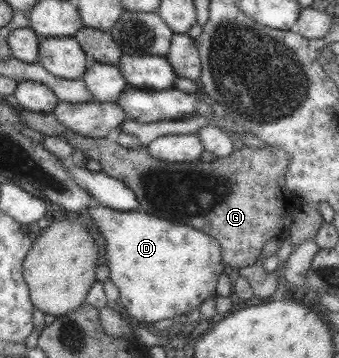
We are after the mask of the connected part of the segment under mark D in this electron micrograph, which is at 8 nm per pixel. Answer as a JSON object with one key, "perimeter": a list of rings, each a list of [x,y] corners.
{"perimeter":[[[93,204],[86,213],[99,229],[104,238],[105,264],[109,269],[109,280],[118,288],[119,302],[124,306],[130,316],[132,324],[149,326],[152,322],[162,319],[174,318],[182,314],[190,314],[199,308],[202,302],[210,298],[216,298],[216,279],[224,263],[221,258],[221,249],[213,237],[206,233],[200,233],[198,229],[192,229],[186,225],[172,223],[159,217],[150,215],[143,208],[132,211],[116,211]]]}

